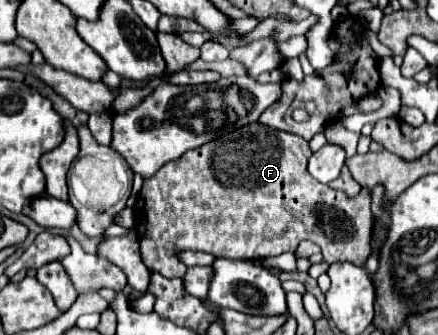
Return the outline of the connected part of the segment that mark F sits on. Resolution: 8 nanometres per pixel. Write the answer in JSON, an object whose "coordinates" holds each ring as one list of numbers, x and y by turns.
{"coordinates":[[250,123,242,129,236,129,232,133,226,133,210,143,204,143,196,149,190,149,186,151,180,159,176,161,170,161,166,165,162,165,152,177,144,179,144,185,142,185,142,191,136,199,136,233,140,237,140,253,142,253,142,261,146,263,146,267,150,271,156,271,164,277,180,277,186,275,186,265,180,261,180,253,182,251,206,251,206,253,212,253,214,257,226,257,226,259,266,259,266,257,276,257,280,253,294,253,298,243,302,239,308,239,308,241,314,241,316,245,320,245,322,249,322,255,324,255,324,261,326,263,336,263,336,261,354,261,356,265,362,265,366,261,366,257,370,255,370,239,372,239,372,213,370,213,370,189,368,187,362,187,360,195,356,197,348,197,344,191,336,191,324,183,318,183,316,179,312,179,312,175,306,171,306,163,308,163,308,157,312,155,310,151,310,145,306,139,300,139,292,133,286,133,286,131,278,131,278,129,270,129,270,127,264,127,260,123]]}

